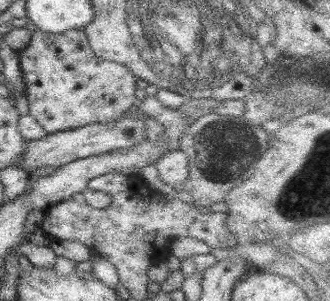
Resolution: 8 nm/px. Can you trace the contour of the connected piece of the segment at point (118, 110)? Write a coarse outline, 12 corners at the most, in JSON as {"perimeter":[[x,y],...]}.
{"perimeter":[[83,29],[34,31],[18,51],[32,118],[49,134],[138,104],[124,65]]}

